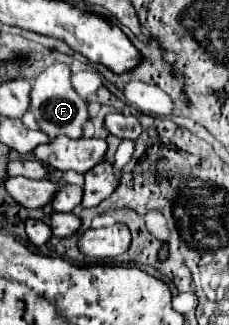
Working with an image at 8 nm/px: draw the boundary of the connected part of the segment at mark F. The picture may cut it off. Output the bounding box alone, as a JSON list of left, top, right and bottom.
[30,62,90,138]

